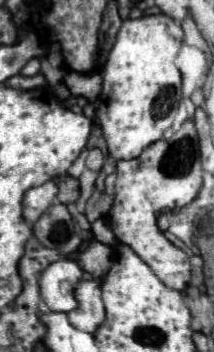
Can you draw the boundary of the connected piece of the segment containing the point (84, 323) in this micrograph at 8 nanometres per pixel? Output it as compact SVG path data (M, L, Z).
M81 281L75 287L75 299L77 299L79 307L67 315L69 323L75 329L93 333L105 319L99 283L97 281Z

